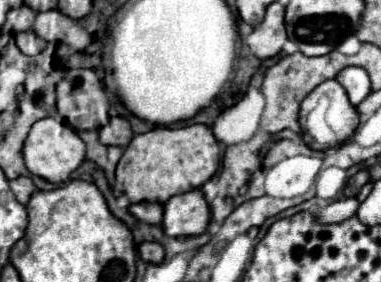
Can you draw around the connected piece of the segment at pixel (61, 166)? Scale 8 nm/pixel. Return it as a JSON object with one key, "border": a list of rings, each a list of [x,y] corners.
{"border":[[[54,118],[38,120],[30,128],[30,134],[24,142],[24,162],[26,162],[26,168],[30,170],[30,174],[40,176],[52,184],[66,182],[70,178],[70,174],[82,164],[84,154],[86,154],[86,146],[80,140],[80,136],[70,126],[60,124]]]}

